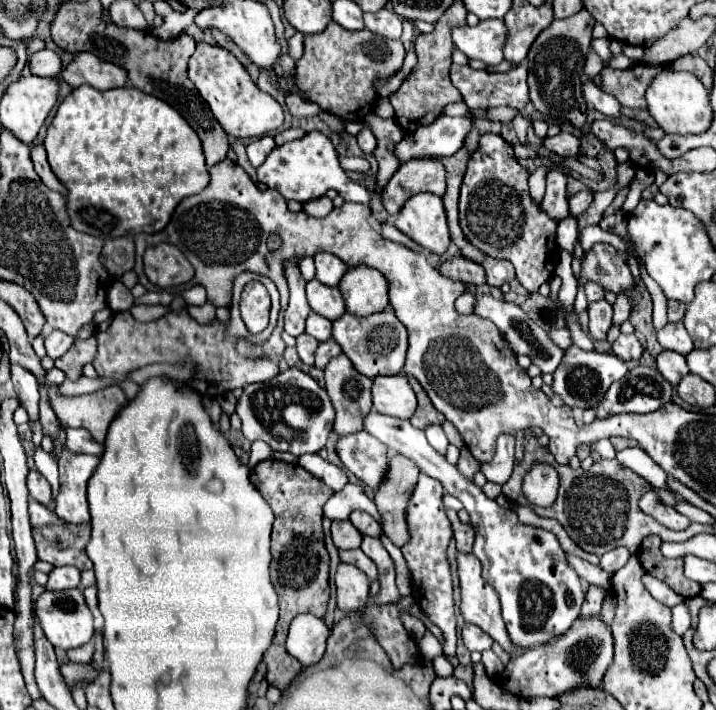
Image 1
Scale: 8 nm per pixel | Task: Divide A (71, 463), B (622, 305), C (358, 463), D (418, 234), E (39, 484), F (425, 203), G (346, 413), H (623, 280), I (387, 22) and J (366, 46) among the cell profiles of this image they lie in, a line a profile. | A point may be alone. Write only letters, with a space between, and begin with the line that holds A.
A
B
C
D F
E
G
H
I
J

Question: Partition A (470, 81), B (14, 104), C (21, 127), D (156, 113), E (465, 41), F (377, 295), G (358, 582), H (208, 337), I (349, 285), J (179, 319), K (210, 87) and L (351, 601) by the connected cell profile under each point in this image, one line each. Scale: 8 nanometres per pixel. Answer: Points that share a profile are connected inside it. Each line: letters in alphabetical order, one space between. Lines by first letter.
A
B C
D
E
F I
G L
H J
K

